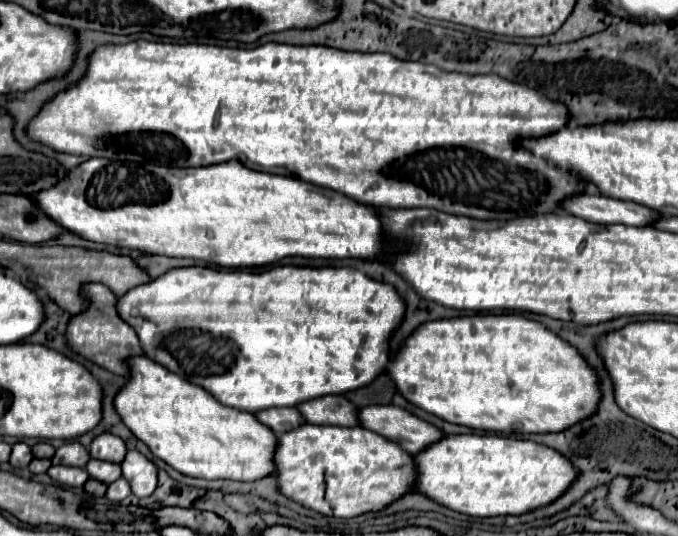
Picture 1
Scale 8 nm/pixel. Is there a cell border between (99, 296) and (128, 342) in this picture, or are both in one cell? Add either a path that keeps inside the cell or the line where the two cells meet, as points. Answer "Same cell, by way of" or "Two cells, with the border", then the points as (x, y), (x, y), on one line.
Same cell, by way of (114, 320)

